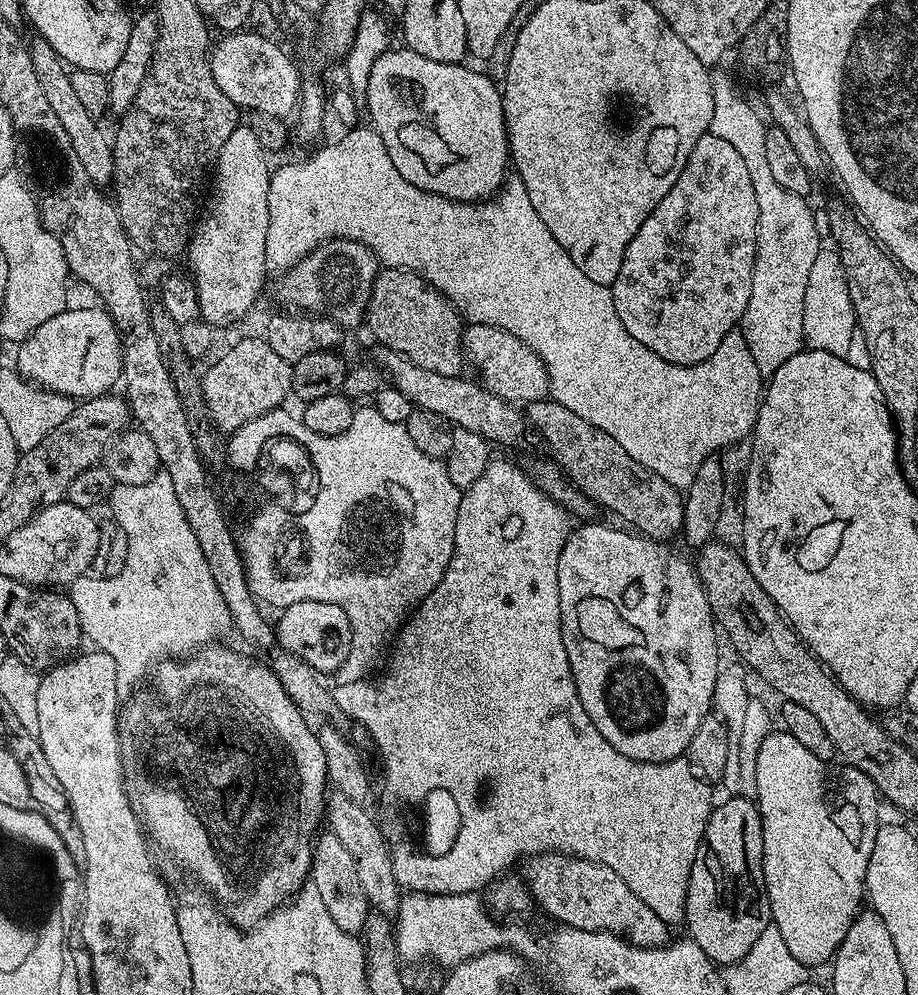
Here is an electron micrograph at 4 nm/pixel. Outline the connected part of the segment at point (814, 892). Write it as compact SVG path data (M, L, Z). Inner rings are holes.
M787 730L771 731L758 750L755 804L761 816L771 923L778 926L790 954L805 966L827 965L856 921L866 900L866 866L882 823L876 817L878 793L871 778L851 766L832 766L810 754Z

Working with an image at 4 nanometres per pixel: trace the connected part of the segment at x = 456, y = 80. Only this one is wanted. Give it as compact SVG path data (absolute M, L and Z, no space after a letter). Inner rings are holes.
M407 46L399 47L390 47L374 62L374 66L370 69L369 84L366 91L368 112L372 115L371 127L375 128L376 133L381 136L382 142L386 142L386 150L390 154L394 166L414 186L427 192L434 192L439 196L445 196L447 200L479 202L495 196L510 172L510 147L508 145L508 127L506 126L506 117L504 117L504 97L497 81L487 71L475 72L474 69L467 68L467 63L434 62L434 58L422 58L422 54L410 50Z

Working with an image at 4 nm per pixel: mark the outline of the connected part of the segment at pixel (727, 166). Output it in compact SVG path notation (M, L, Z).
M711 134L698 138L682 174L678 174L678 182L670 186L670 194L658 202L650 218L634 234L626 258L622 258L622 270L610 285L622 326L666 362L706 362L722 346L722 338L739 325L750 302L757 230L758 198L754 198L754 182L750 182L746 162L730 142Z

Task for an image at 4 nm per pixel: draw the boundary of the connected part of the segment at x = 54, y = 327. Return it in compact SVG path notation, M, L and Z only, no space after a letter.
M68 306L50 318L50 322L42 322L34 334L19 341L14 361L16 371L49 392L61 392L80 402L111 393L124 371L122 333L103 307L95 307Z

